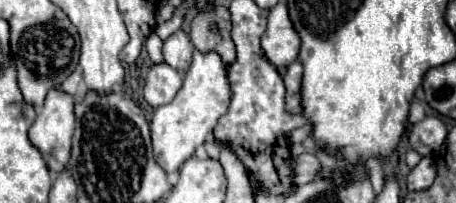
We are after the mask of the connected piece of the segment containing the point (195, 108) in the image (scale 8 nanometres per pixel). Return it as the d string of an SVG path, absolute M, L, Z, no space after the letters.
M194 51L194 61L184 77L182 89L168 105L158 107L152 115L150 131L156 163L166 173L178 171L182 163L194 155L196 147L204 145L206 137L216 127L216 121L226 113L228 103L230 103L230 83L224 63L218 59L216 53L202 55L200 51Z

